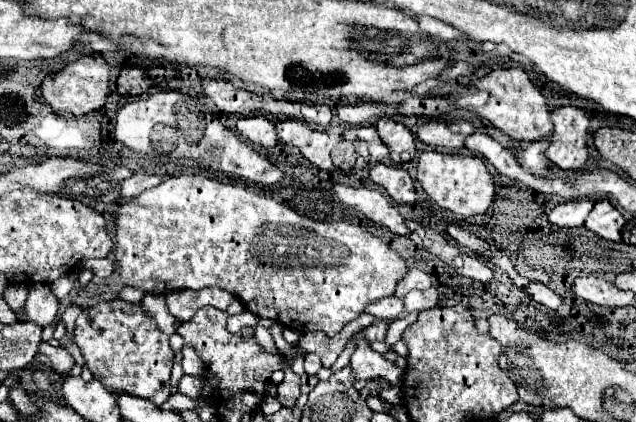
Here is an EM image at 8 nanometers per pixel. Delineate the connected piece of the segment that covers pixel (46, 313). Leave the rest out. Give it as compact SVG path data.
M32 284L30 294L26 300L24 314L28 316L28 322L36 322L42 328L48 326L60 310L60 304L56 296L50 292L48 284Z

